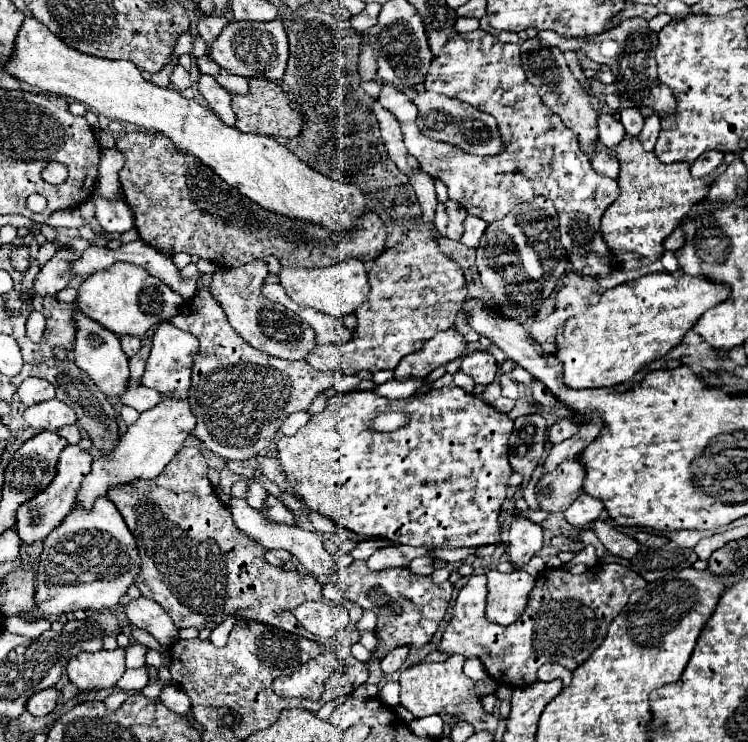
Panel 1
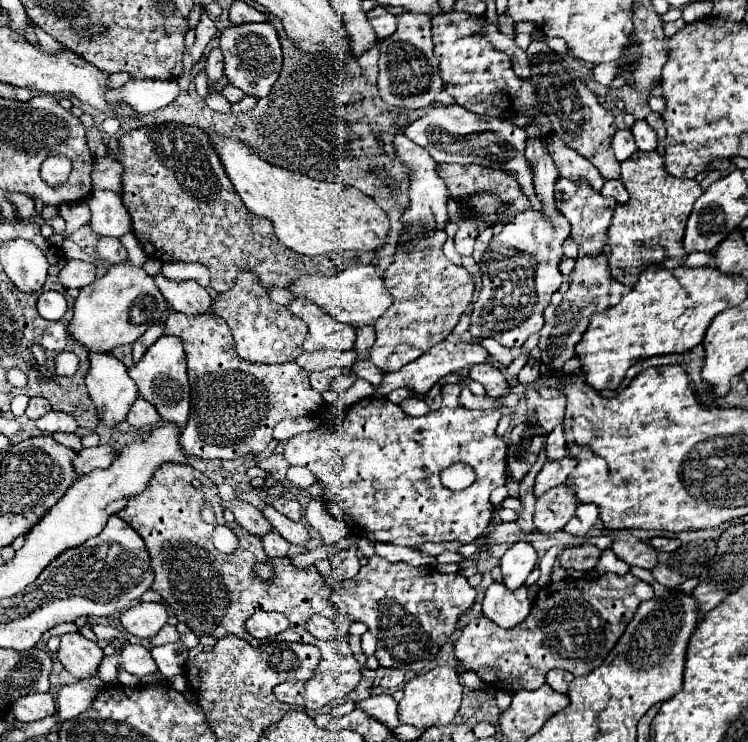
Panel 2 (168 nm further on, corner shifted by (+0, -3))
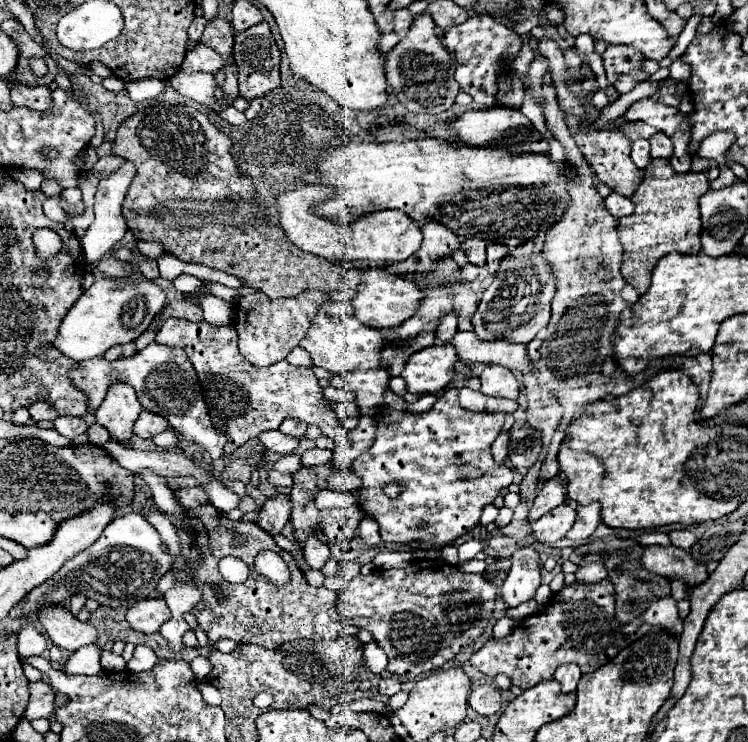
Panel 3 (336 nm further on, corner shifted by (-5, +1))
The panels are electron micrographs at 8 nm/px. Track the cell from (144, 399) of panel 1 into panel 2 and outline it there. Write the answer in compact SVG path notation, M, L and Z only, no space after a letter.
M137 398L135 404L131 406L131 412L127 416L127 422L133 430L143 428L143 426L153 426L161 420L161 416L155 412L155 408L151 408L151 404L147 404L147 400Z

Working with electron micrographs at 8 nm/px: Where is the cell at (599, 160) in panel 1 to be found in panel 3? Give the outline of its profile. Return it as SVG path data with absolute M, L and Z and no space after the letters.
M612 192L604 202L606 202L606 208L612 212L614 218L622 218L622 216L628 216L628 214L634 212L632 200L626 198L626 196L620 196L616 192Z

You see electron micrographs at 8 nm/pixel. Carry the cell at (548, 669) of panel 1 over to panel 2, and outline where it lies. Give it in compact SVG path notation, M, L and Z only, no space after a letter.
M551 670L547 674L547 684L555 690L555 692L567 692L569 682L573 680L573 674L569 670Z

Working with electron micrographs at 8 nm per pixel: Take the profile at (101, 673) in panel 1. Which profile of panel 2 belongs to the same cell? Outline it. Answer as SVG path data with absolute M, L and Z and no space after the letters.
M63 634L61 646L57 652L59 662L77 678L91 678L97 672L97 666L103 658L103 650L97 642L87 640L83 634Z

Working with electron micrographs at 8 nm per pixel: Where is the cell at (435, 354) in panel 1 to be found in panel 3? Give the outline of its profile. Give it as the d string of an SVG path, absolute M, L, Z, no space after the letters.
M452 344L428 346L414 352L404 364L402 378L412 394L434 394L446 388L454 376L454 364L458 362L456 348Z

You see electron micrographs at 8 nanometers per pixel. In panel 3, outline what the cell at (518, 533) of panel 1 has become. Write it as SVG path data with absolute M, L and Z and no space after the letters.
M522 546L510 560L512 568L504 580L502 596L506 606L514 608L536 594L540 586L540 558L532 546Z

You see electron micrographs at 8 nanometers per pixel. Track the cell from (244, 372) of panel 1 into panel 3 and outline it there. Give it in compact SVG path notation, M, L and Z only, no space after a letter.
M168 318L156 340L166 346L178 346L186 352L188 360L198 372L200 384L204 388L204 400L208 404L208 414L216 428L224 428L228 440L222 456L230 456L238 446L248 440L258 438L264 430L278 430L284 418L304 420L308 424L318 424L324 436L334 441L332 452L336 468L350 470L354 458L358 458L375 438L376 422L372 416L362 416L354 430L346 430L338 422L328 400L322 396L318 378L310 368L292 366L288 360L280 360L268 368L252 368L248 360L238 352L236 328L212 326L206 320L190 322L184 318Z

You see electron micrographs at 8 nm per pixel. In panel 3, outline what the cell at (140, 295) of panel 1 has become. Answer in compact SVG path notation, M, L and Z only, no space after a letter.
M130 278L128 280L96 280L88 290L82 292L80 300L70 308L70 312L62 320L54 346L64 356L78 360L78 362L102 356L108 348L112 348L116 344L134 342L148 328L148 324L154 320L154 316L160 314L160 308L164 308L164 304L166 304L166 292L154 280L130 280Z

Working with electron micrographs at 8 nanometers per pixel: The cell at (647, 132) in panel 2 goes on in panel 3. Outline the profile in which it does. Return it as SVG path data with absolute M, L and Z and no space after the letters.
M658 132L650 138L650 156L652 158L670 158L672 156L672 142L664 132Z

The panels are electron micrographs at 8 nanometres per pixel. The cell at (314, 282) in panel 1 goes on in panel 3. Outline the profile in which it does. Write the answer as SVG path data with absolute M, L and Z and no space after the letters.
M368 268L362 274L360 290L354 296L354 312L362 324L368 324L372 328L394 328L416 312L420 298L422 294L412 280L390 274L384 268Z

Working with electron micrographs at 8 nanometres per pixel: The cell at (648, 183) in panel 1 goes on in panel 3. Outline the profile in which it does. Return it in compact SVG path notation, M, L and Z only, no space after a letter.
M650 160L648 168L642 170L644 180L632 196L636 206L632 216L618 220L618 236L624 246L622 276L632 284L638 294L644 294L650 286L650 274L656 262L670 254L698 254L700 252L700 210L698 198L708 190L706 174L678 174L672 170L668 160Z

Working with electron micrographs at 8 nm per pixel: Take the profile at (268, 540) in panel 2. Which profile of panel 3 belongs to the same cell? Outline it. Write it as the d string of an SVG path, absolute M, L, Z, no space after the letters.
M278 494L278 496L272 496L264 502L262 506L262 512L258 516L258 524L272 536L278 536L282 534L282 528L284 524L290 520L290 502L288 502L288 496L284 494Z

